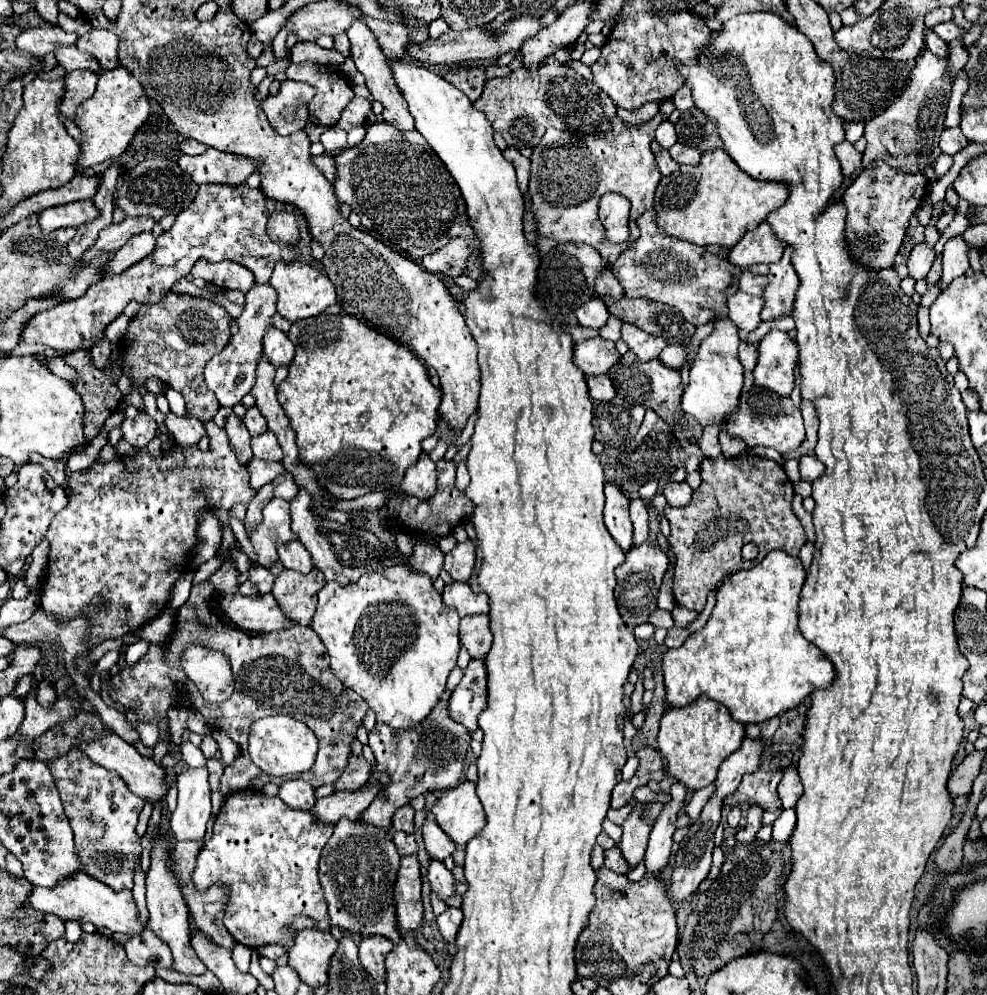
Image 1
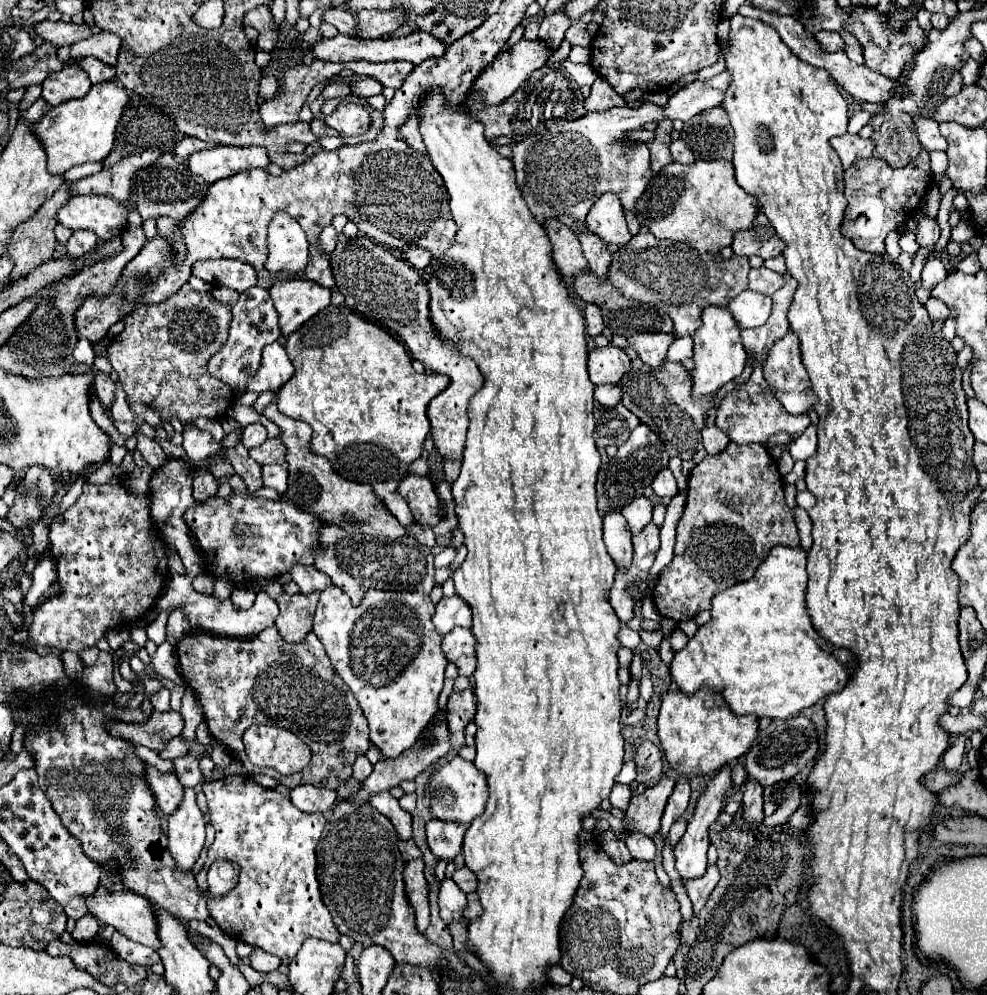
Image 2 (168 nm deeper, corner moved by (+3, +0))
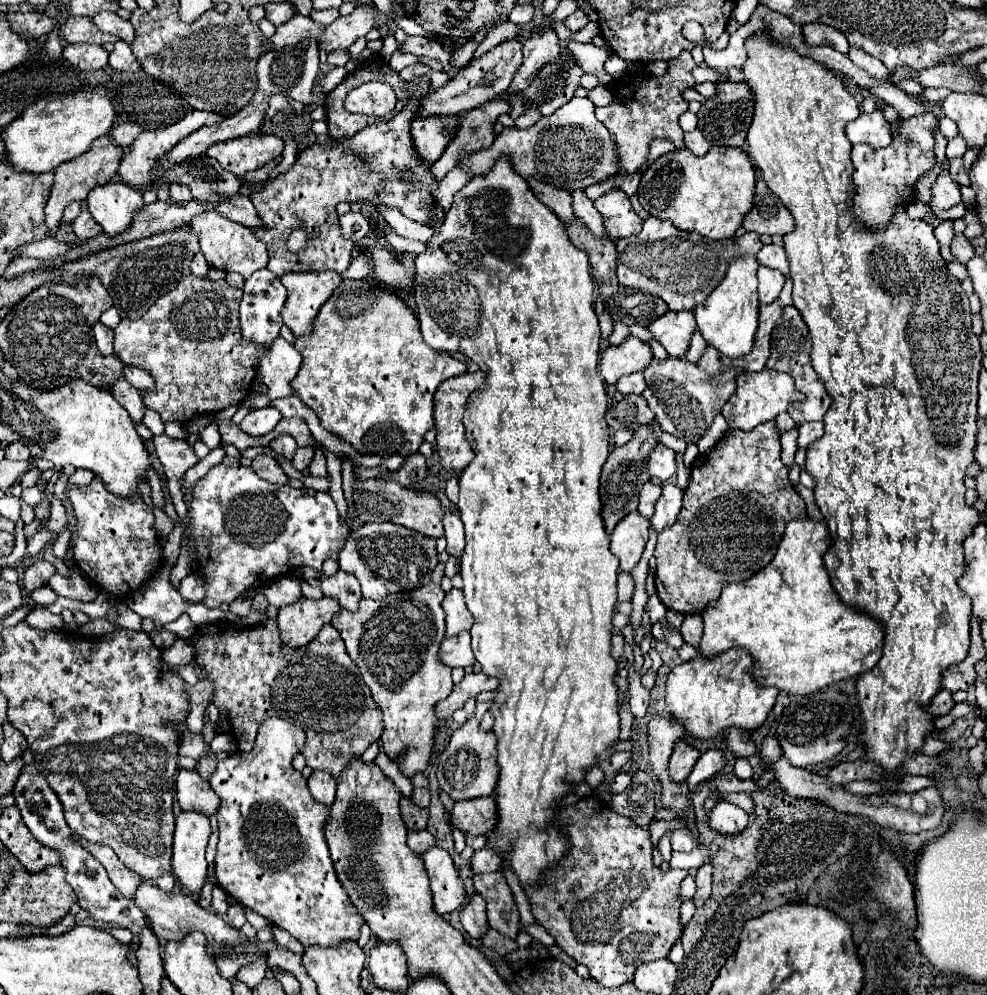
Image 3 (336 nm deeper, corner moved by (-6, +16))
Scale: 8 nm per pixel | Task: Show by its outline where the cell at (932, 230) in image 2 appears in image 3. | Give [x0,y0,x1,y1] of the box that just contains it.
[930,164,960,214]

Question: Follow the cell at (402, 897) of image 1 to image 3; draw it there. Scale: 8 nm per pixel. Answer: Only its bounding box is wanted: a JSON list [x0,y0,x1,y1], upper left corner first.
[422,848,466,916]

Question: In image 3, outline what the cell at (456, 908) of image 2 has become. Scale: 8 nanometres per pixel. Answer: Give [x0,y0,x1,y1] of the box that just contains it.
[460,894,490,938]

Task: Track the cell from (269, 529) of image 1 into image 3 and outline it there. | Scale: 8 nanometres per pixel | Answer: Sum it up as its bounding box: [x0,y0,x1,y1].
[188,456,356,608]

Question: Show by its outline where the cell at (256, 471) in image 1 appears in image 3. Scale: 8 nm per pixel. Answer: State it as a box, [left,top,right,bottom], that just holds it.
[292,446,314,472]

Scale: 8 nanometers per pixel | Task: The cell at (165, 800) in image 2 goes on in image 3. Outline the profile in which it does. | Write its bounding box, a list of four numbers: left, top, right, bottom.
[176,770,220,816]

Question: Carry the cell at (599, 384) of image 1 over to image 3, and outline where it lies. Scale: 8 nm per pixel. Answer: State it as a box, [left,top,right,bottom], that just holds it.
[616,374,646,394]

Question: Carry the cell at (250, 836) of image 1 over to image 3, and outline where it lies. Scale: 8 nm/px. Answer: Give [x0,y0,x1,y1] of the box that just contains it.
[210,718,364,946]

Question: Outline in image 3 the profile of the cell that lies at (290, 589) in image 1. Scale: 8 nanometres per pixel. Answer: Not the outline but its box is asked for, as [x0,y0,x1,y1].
[276,596,340,648]

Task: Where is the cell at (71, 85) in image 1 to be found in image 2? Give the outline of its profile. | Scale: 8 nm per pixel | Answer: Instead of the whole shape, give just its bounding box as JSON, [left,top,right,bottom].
[43,66,91,106]

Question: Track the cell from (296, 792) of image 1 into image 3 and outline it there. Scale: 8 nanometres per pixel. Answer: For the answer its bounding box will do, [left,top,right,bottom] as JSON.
[308,770,336,806]

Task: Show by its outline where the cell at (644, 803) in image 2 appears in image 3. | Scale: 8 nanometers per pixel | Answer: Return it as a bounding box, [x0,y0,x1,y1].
[670,740,700,782]

